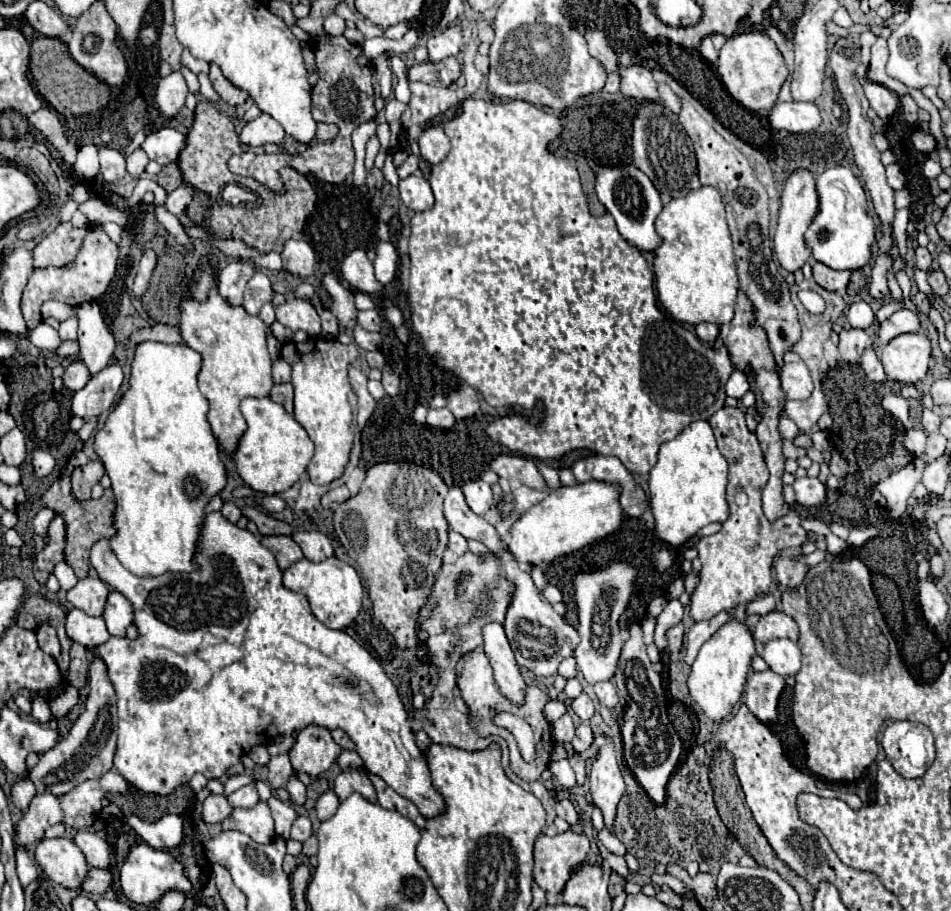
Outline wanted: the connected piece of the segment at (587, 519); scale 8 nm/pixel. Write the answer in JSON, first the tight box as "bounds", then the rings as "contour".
{"bounds":[508,479,624,563],"contour":[[[594,479],[572,487],[560,487],[514,521],[508,549],[520,563],[550,563],[562,555],[582,549],[588,543],[604,539],[622,525],[624,507],[620,503],[620,495],[620,485]]]}

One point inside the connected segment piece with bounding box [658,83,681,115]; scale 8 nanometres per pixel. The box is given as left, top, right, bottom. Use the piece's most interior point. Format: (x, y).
(669, 98)

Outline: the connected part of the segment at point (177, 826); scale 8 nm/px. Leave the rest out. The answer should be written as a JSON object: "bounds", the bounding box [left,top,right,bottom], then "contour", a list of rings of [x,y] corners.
{"bounds":[126,815,182,849],"contour":[[[128,815],[126,823],[154,849],[174,849],[182,843],[182,819],[178,815],[164,815],[156,823]]]}

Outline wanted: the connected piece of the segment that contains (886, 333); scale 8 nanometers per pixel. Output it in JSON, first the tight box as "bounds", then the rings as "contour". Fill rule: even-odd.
{"bounds":[880,309,920,345],"contour":[[[900,309],[892,313],[884,323],[880,323],[880,341],[886,345],[894,337],[904,335],[904,333],[916,333],[918,329],[920,329],[918,313],[910,309]]]}

